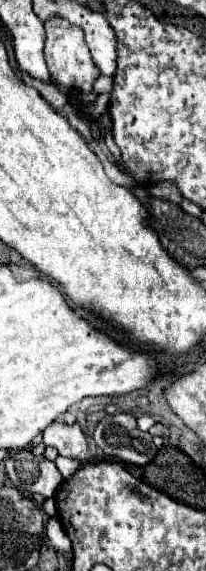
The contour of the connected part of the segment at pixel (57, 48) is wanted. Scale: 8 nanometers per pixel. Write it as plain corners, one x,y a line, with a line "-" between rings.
59,17
45,21
45,31
47,31
47,39
45,39
45,61
49,67
51,77
67,87
67,89
77,89
83,93
91,91
93,81
99,77
99,71
95,69
91,55
89,55
89,47
83,39
83,31
75,25
71,25
69,21
63,21

